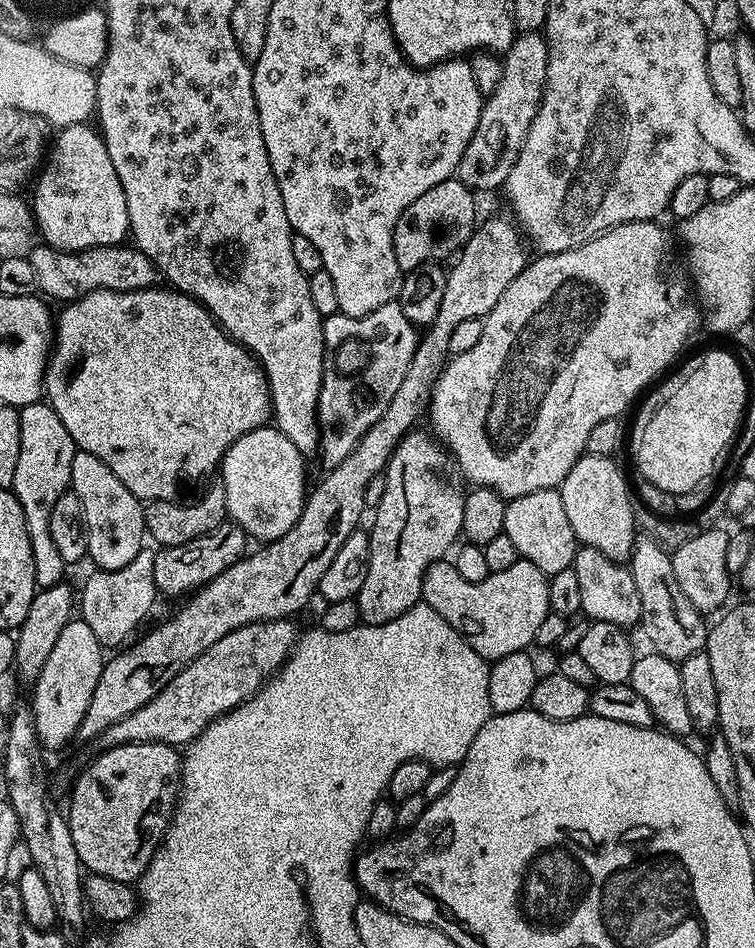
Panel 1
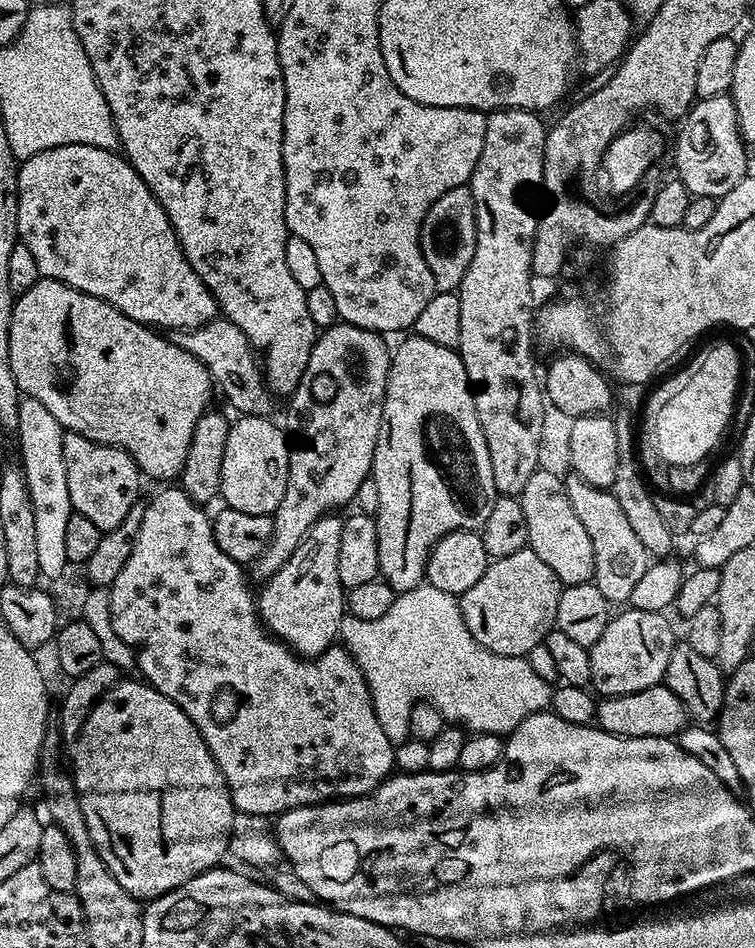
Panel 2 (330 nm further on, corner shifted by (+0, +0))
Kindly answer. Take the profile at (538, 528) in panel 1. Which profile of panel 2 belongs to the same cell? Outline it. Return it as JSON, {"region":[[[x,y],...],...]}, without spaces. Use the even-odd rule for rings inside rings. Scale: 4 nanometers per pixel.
{"region":[[[547,466],[536,469],[534,474],[530,474],[530,479],[526,481],[526,486],[520,491],[518,497],[522,511],[526,514],[526,530],[528,531],[528,547],[554,574],[558,574],[561,585],[586,584],[591,581],[594,574],[594,546],[590,546],[590,537],[587,536],[582,522],[578,522],[578,514],[574,514],[574,506],[570,506],[568,491],[564,489],[564,480],[556,472],[551,472]]]}

